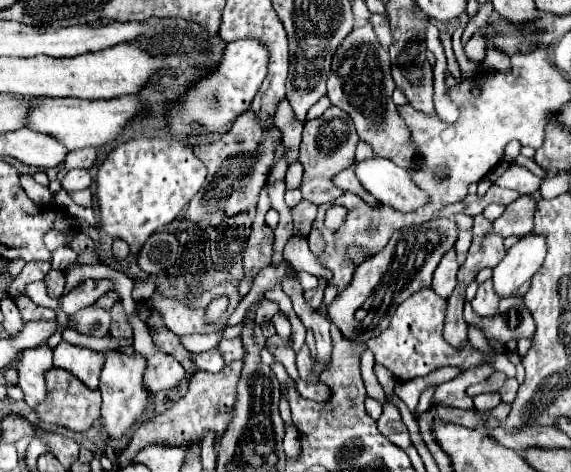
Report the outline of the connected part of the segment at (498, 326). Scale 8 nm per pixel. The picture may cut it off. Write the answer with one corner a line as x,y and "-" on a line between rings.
516,297
502,299
498,313
492,317
480,317
478,313
474,313
471,303
466,301
464,319
470,327
478,327
488,341
496,341
498,345
506,345
512,339
534,335
532,315

